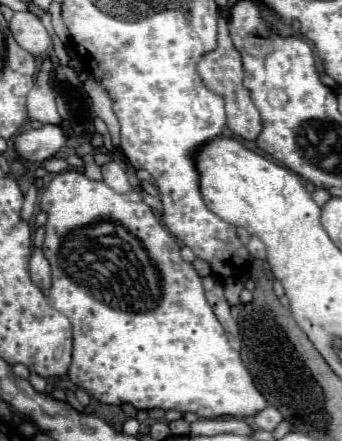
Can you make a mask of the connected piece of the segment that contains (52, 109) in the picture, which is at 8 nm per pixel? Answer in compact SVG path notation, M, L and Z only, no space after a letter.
M46 59L40 67L34 87L28 93L28 117L40 121L42 125L60 125L60 117L56 111L56 95L50 87L50 71L52 63Z

